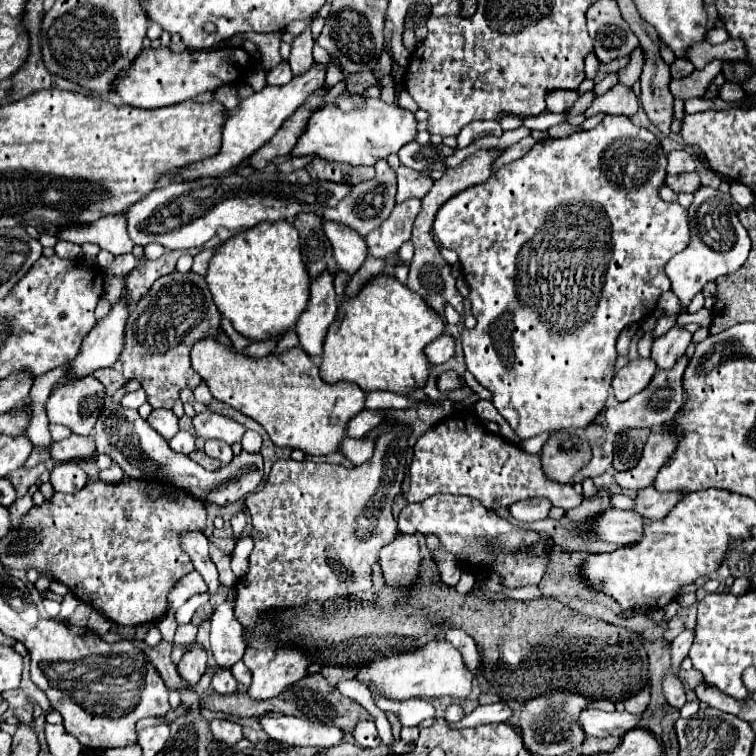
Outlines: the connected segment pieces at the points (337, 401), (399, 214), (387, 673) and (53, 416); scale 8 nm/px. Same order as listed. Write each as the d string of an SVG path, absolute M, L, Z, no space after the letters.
M212 338L198 340L192 348L192 366L210 386L216 400L230 404L264 426L276 446L300 448L312 456L326 456L340 448L346 438L348 420L364 410L366 392L352 384L328 384L320 378L318 366L298 346L282 354L268 354L260 360L236 356Z
M418 198L398 202L392 214L366 236L370 256L384 258L388 266L394 266L396 264L394 254L406 240L410 240L412 224L420 212L420 206L422 206L422 200Z
M438 640L436 644L426 644L422 652L394 654L394 656L364 664L356 670L354 680L362 682L372 692L372 696L384 696L388 700L410 700L418 696L468 698L472 692L472 676L460 652L452 648L452 644L448 644L446 640Z
M94 376L66 380L52 388L46 402L50 422L68 426L74 434L88 436L106 402L106 390Z

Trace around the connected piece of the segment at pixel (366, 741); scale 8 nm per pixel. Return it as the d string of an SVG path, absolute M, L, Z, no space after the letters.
M360 722L354 728L354 740L358 744L364 744L368 748L378 748L380 746L380 736L374 726L374 722Z

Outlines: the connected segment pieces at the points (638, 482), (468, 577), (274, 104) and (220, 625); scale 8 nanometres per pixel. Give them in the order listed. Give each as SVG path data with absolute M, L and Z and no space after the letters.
M662 426L658 432L650 434L638 464L626 472L614 474L616 484L624 490L636 490L636 492L640 488L650 486L656 478L656 472L672 456L674 450L676 450L676 434L668 426Z
M464 570L462 572L462 576L458 584L455 586L455 589L460 594L467 594L473 588L475 583L476 583L475 574L471 571Z
M316 64L304 76L296 76L296 78L292 78L284 86L264 86L262 92L256 92L250 98L242 100L238 104L238 108L236 108L236 112L232 116L228 116L224 126L222 126L222 146L220 146L220 152L210 156L210 158L206 158L206 160L200 160L200 162L194 162L194 164L188 164L188 166L180 168L178 170L178 178L182 178L182 180L198 180L198 178L208 178L208 176L216 178L216 176L228 174L242 160L252 156L252 152L262 148L278 132L282 122L300 104L304 104L304 100L312 92L316 92L316 88L320 88L320 84L324 84L324 78L326 78L326 66Z
M222 602L214 608L210 622L210 644L214 660L220 668L232 668L236 662L242 660L246 650L246 642L242 638L242 624L234 620L234 612L228 602Z

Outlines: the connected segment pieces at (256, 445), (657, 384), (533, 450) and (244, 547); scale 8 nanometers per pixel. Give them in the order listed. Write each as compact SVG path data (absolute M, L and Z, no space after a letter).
M246 430L244 436L242 436L242 448L244 450L252 450L252 452L258 452L262 446L262 438L258 432L252 432L252 430Z
M680 356L678 362L674 364L674 368L670 370L656 370L656 376L652 376L648 388L644 388L644 392L638 392L636 396L632 396L626 402L620 402L616 406L608 406L606 408L606 422L608 422L608 430L612 434L618 434L622 430L628 428L654 428L654 426L662 426L666 422L670 422L674 418L674 414L678 412L680 404L684 402L684 392L682 392L682 372L688 364L688 356Z
M544 434L544 436L534 436L530 440L522 440L518 446L524 450L524 452L530 452L530 454L538 454L540 452L540 446L548 440L550 434Z
M240 538L234 552L232 552L232 572L236 574L236 578L244 578L248 572L248 558L252 552L252 538Z

